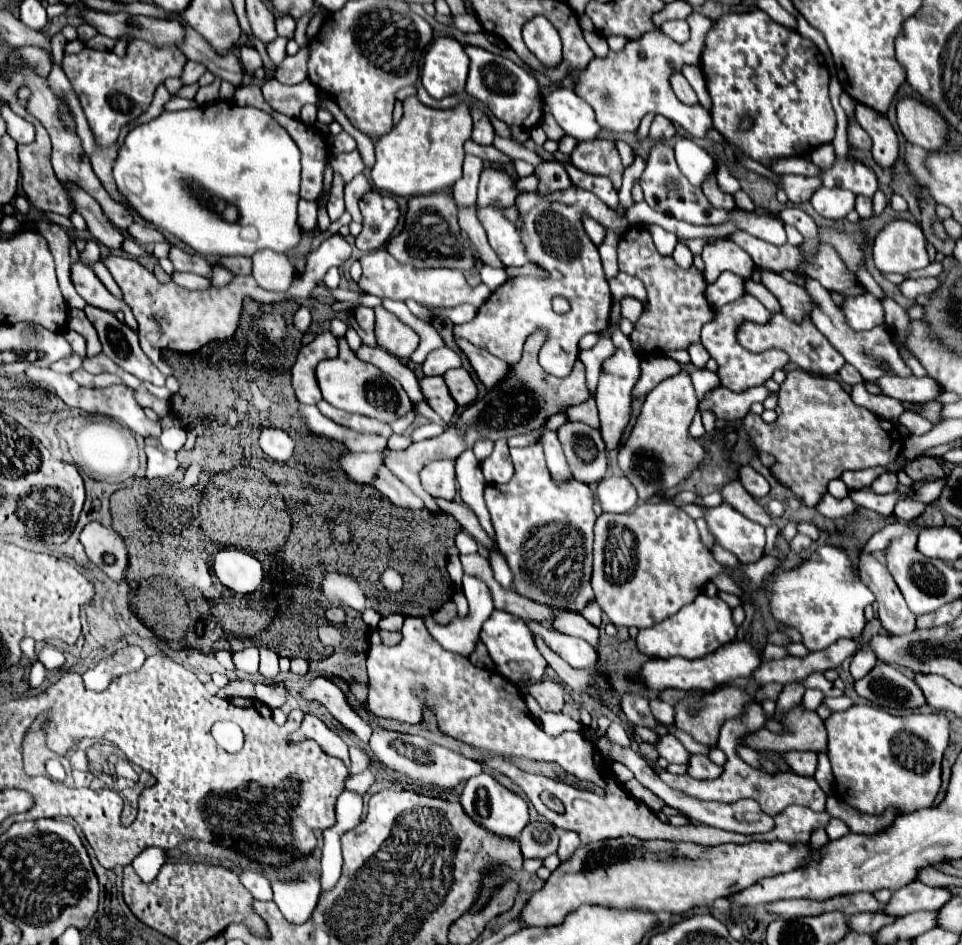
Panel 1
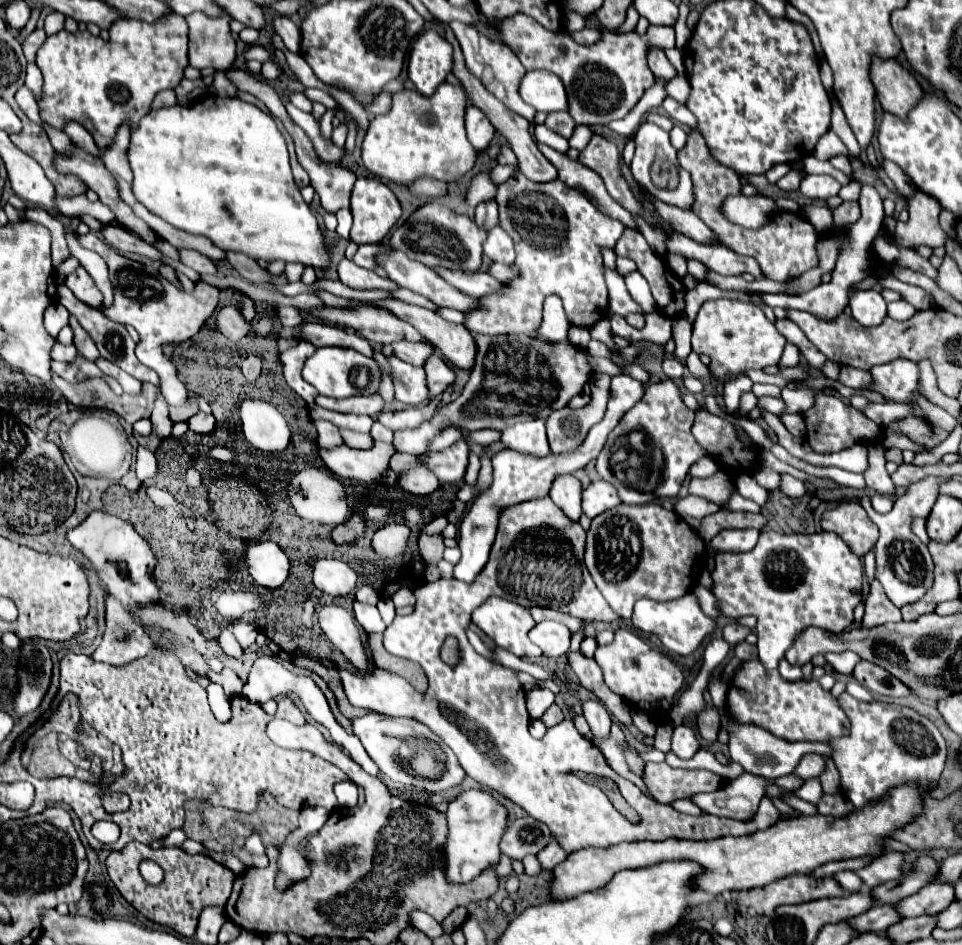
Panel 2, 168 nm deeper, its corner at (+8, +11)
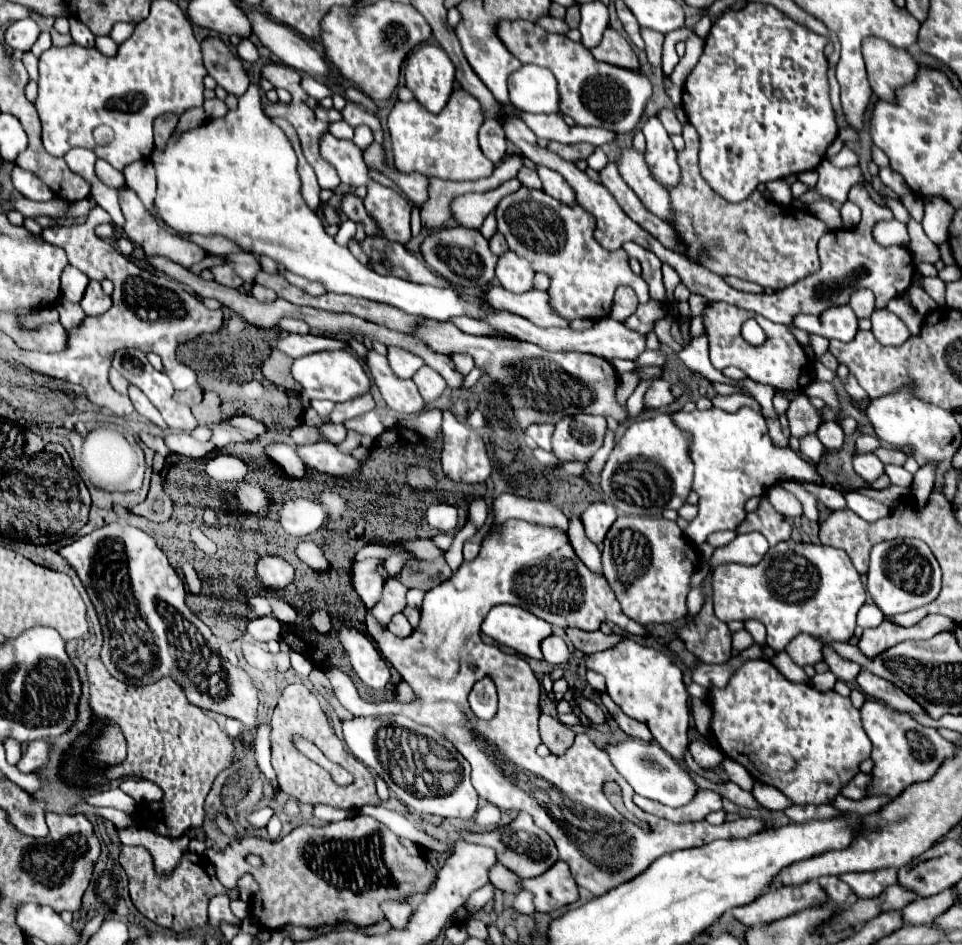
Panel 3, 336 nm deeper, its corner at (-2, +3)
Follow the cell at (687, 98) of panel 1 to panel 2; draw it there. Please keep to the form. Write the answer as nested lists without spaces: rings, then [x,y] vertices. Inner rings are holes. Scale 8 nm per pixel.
[[[651,48],[649,50],[649,68],[651,72],[657,76],[657,78],[663,78],[663,80],[671,80],[677,76],[677,70],[673,68],[673,64],[667,60],[665,52],[659,50],[659,48]]]

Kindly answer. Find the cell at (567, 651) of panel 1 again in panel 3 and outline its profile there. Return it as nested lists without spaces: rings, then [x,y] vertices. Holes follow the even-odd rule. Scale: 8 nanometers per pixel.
[[[551,634],[547,636],[543,642],[541,642],[541,654],[543,658],[549,662],[549,664],[565,664],[569,660],[569,650],[567,650],[567,644]]]

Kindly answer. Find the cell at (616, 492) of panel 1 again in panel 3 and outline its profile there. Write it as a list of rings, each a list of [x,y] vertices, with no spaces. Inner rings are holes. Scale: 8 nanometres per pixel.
[[[609,502],[589,504],[587,510],[581,514],[581,522],[583,522],[587,538],[595,544],[601,544],[607,530],[615,522],[615,518],[617,518],[617,510],[613,504],[609,504]]]

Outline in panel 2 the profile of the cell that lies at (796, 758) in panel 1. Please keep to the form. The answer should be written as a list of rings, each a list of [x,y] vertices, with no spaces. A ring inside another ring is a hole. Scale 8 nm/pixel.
[[[805,754],[801,758],[801,762],[797,764],[797,768],[795,768],[795,774],[799,778],[807,780],[807,778],[819,776],[823,772],[823,768],[825,768],[825,762],[823,762],[823,758],[819,754]]]

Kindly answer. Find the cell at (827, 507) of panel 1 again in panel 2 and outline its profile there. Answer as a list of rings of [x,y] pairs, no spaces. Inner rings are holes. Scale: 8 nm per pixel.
[[[781,474],[781,492],[789,498],[801,498],[807,494],[807,486],[801,480],[795,480],[791,474]]]

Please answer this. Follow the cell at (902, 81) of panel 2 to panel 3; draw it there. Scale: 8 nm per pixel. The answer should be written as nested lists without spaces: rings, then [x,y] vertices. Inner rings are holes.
[[[865,38],[863,58],[871,90],[881,100],[895,100],[895,90],[915,80],[917,64],[911,54],[881,38]]]

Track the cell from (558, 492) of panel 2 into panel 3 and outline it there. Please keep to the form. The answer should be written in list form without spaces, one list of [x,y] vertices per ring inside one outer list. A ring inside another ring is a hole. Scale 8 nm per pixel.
[[[579,518],[569,520],[569,540],[571,540],[571,546],[573,546],[575,554],[581,558],[581,562],[585,566],[589,566],[589,570],[593,570],[595,574],[603,574],[603,570],[601,570],[601,552],[585,536],[583,524],[581,524]]]

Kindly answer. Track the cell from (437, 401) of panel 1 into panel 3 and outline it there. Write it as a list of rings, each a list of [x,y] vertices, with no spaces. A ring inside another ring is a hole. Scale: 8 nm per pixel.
[[[369,350],[367,356],[363,358],[365,366],[369,368],[385,404],[401,414],[419,414],[425,408],[425,402],[421,400],[421,394],[417,390],[417,386],[413,384],[413,380],[399,380],[389,364],[387,358],[377,354],[375,350]]]

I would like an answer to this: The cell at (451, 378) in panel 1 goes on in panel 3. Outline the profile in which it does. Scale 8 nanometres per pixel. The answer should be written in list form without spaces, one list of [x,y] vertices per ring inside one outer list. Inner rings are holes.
[[[423,366],[421,370],[417,370],[417,374],[411,380],[417,384],[419,394],[421,394],[421,398],[427,404],[433,402],[433,400],[437,400],[443,394],[443,390],[447,388],[445,380],[433,368],[429,368],[429,366]]]

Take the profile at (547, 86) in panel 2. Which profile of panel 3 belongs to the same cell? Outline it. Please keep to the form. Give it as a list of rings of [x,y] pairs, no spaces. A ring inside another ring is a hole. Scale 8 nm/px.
[[[523,64],[509,76],[509,102],[521,112],[551,114],[559,112],[555,76],[535,64]]]

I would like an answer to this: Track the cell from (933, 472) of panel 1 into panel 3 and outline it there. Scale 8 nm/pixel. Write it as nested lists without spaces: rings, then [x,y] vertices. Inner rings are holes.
[[[877,448],[873,454],[875,454],[883,464],[903,466],[903,462],[907,460],[907,456],[905,456],[901,450],[893,450],[893,448]]]

